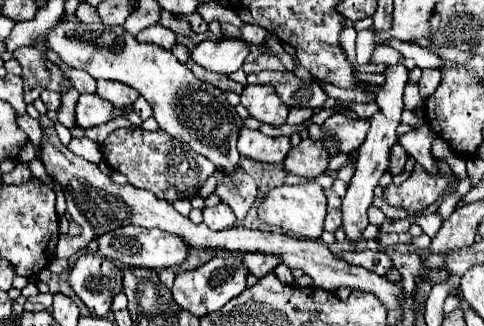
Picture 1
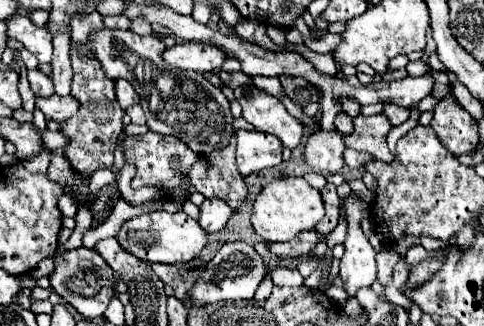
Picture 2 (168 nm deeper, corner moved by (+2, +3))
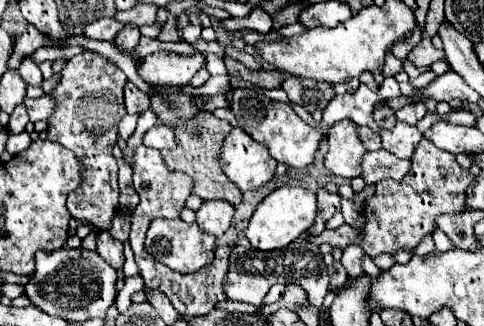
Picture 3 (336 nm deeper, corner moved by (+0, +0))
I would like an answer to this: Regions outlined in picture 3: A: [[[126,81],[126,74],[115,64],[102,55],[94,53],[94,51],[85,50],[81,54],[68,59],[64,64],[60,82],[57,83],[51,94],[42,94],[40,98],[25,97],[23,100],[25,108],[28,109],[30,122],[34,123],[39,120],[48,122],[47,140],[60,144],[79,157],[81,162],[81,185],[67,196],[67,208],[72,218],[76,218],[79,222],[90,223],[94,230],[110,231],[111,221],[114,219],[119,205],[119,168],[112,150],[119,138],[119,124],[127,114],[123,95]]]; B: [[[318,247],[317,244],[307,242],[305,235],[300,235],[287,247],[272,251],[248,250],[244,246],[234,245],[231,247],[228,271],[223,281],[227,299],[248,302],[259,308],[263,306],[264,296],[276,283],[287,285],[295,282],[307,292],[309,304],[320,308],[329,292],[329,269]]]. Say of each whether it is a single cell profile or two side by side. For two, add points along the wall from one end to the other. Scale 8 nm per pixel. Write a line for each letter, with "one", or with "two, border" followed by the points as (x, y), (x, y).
A: two, border (51, 93), (56, 106), (48, 120)
B: one

